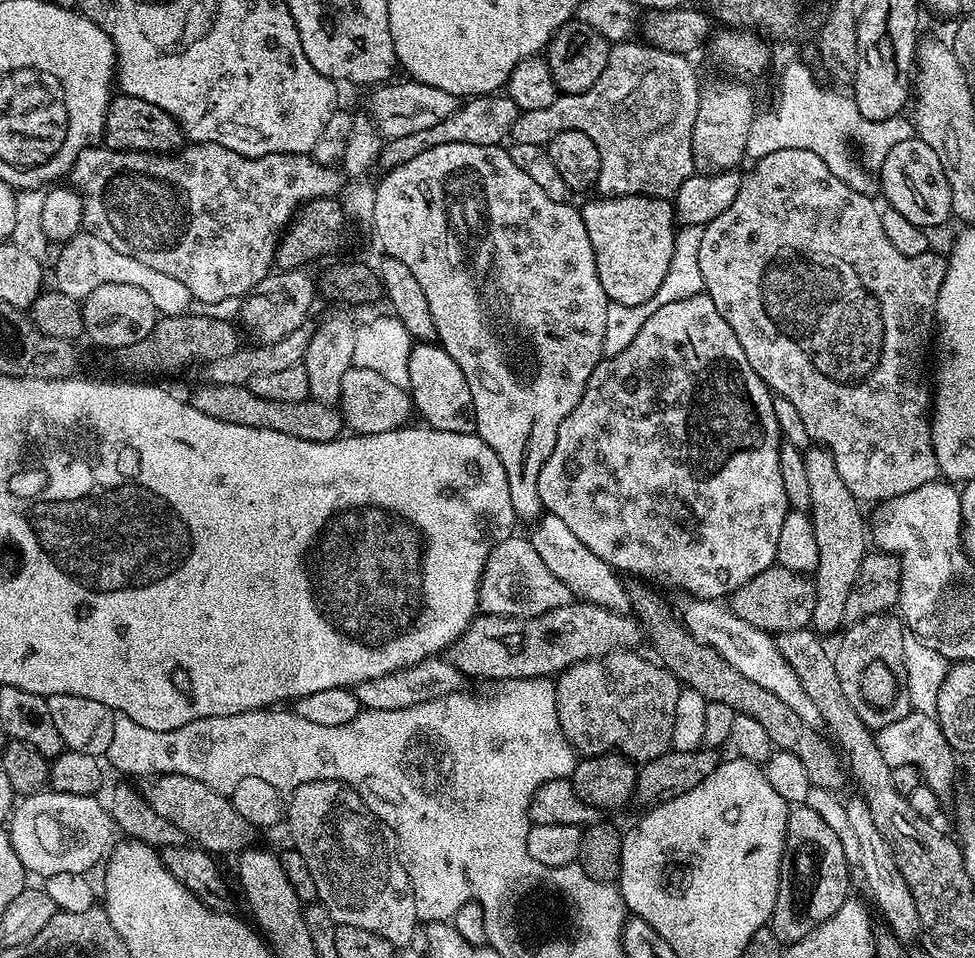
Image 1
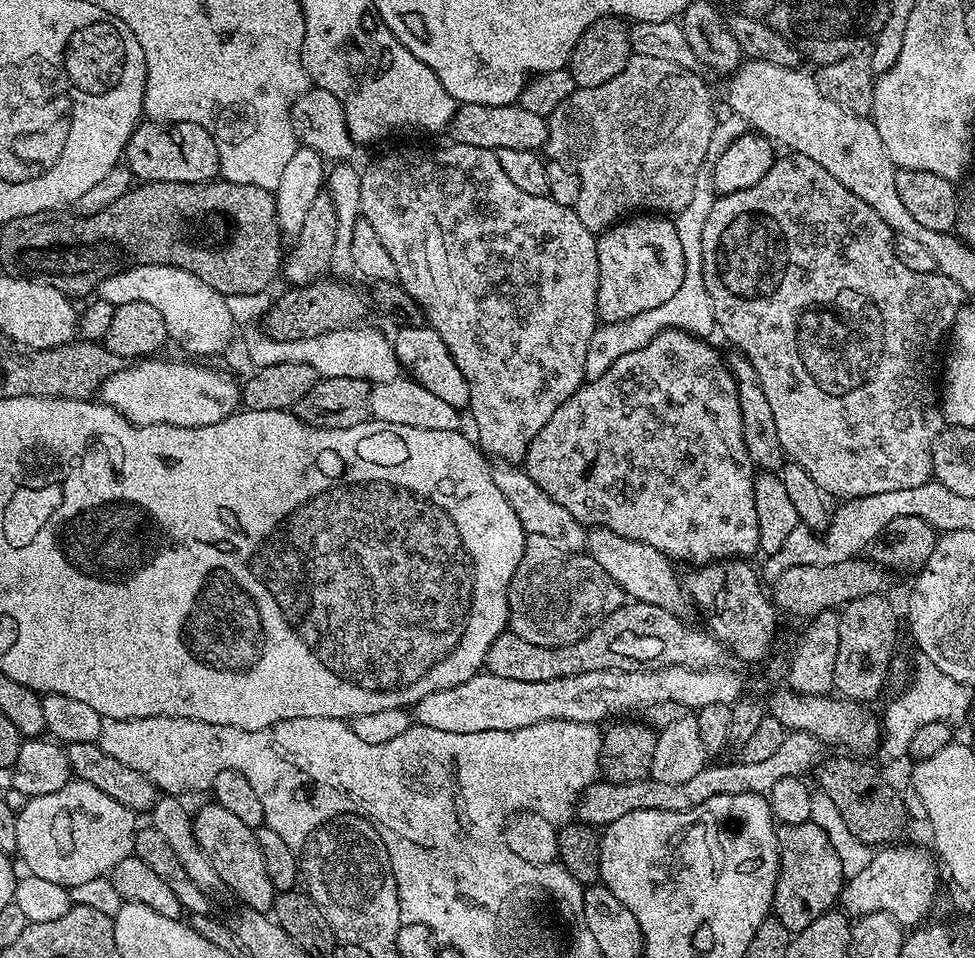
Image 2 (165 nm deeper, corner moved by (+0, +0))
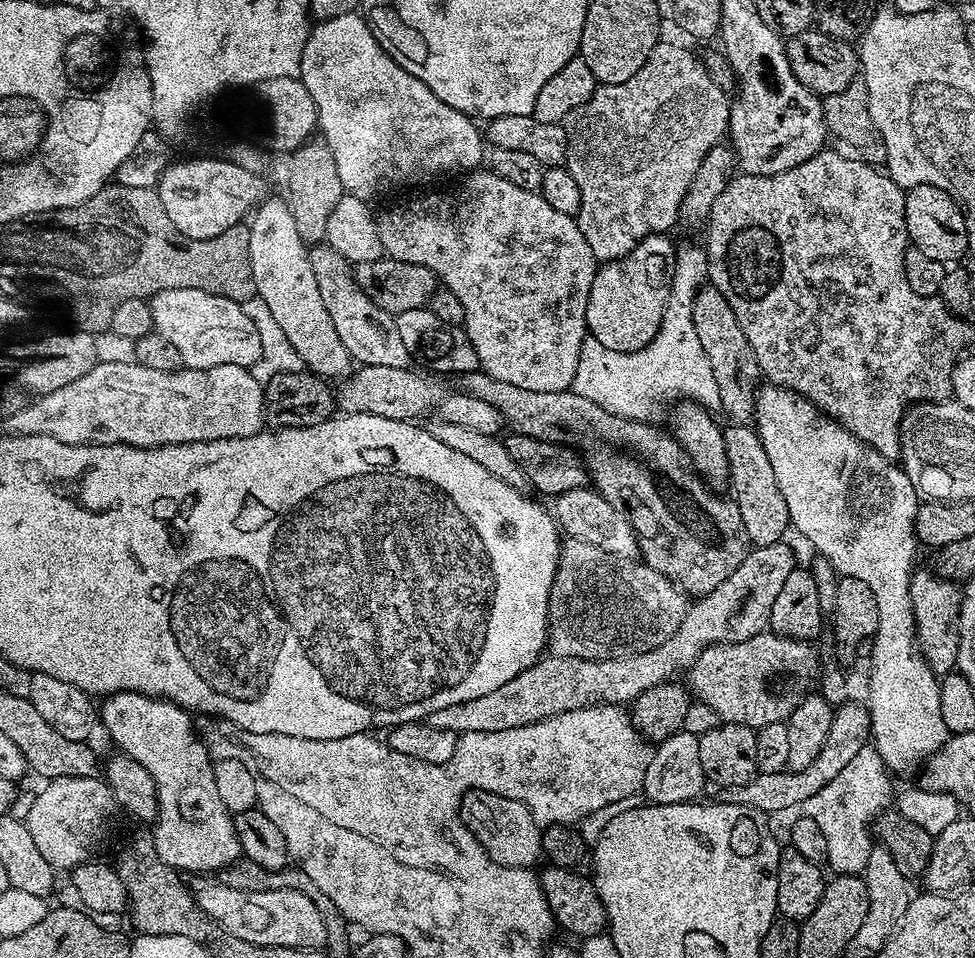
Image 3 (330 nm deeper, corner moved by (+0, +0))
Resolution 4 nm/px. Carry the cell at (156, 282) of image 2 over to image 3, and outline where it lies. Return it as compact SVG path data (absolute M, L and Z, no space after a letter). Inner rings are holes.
M179 288L178 290L162 290L150 298L152 307L152 325L155 331L162 334L182 354L185 368L206 370L214 366L242 366L249 369L252 364L259 362L262 354L262 343L258 329L244 312L243 303L222 298L218 294L210 294L206 290Z

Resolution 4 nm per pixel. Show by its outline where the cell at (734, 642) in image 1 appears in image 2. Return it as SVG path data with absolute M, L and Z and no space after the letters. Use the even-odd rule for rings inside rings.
M595 526L586 532L586 552L618 582L625 597L631 598L637 604L662 606L662 610L670 610L677 614L683 613L686 605L686 588L676 577L673 561L662 555L654 546L646 546L646 542L638 542L634 538L622 538L622 534L614 534L614 530L606 530Z

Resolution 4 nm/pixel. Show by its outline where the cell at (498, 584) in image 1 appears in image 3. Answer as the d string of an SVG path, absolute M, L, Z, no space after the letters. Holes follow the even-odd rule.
M571 538L565 539L560 546L560 557L558 566L554 574L554 582L550 586L548 595L548 639L546 648L551 655L565 656L566 658L586 658L587 660L605 660L606 658L622 658L623 656L633 656L654 650L666 642L682 626L682 618L688 613L690 604L683 592L676 588L658 570L650 570L650 566L639 559L627 560L618 558L614 554L606 554L606 550L598 550L598 546L590 546L590 542L578 542Z

